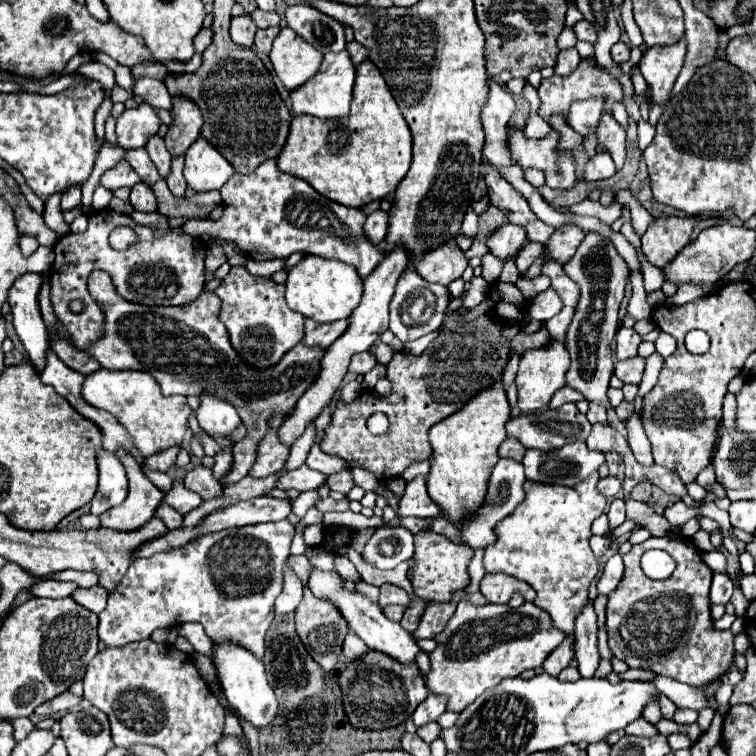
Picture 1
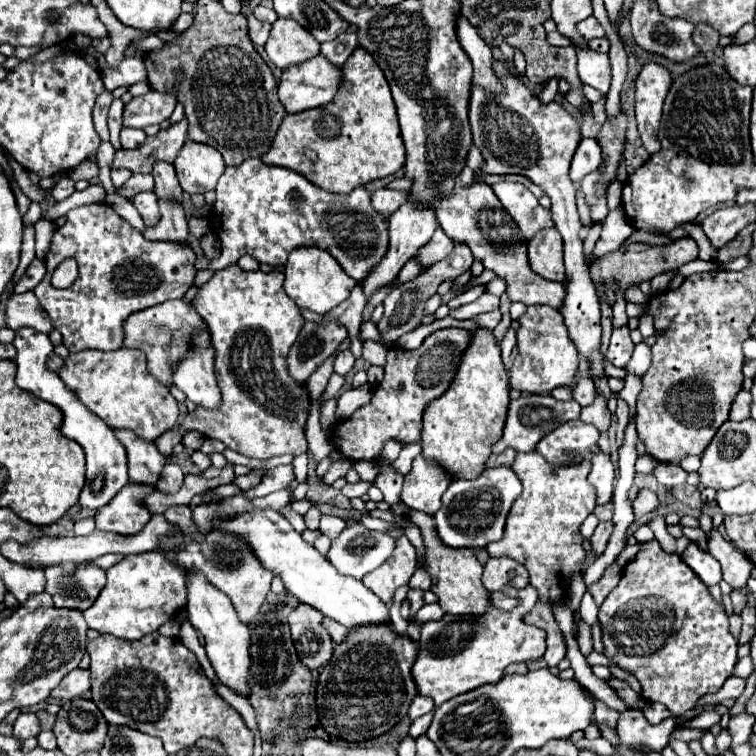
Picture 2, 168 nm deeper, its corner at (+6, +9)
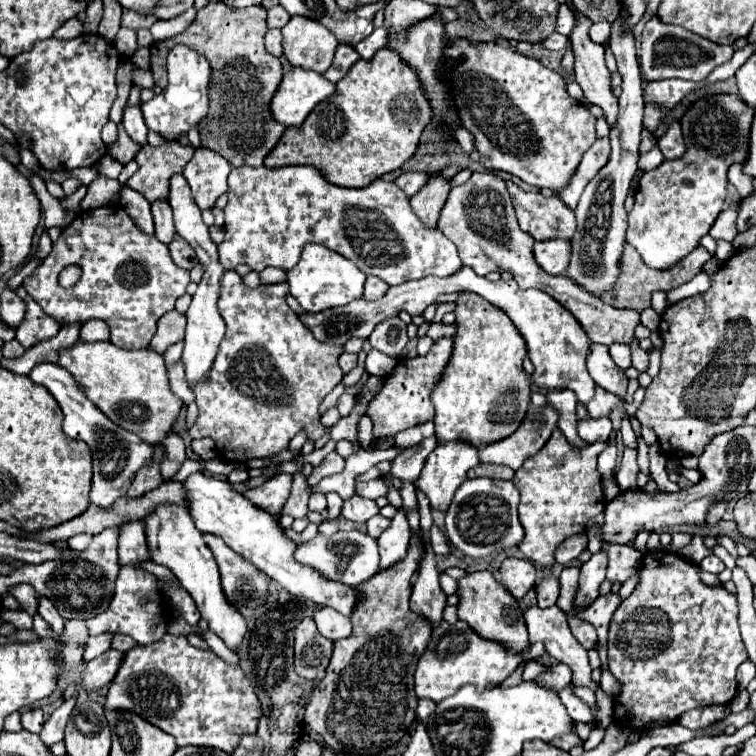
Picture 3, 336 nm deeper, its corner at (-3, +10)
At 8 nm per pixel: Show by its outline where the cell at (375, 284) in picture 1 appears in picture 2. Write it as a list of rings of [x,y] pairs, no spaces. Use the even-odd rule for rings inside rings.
[[[405,203],[401,205],[391,217],[389,217],[389,255],[385,255],[385,259],[377,265],[377,271],[373,271],[373,275],[369,275],[369,279],[361,281],[361,285],[365,287],[365,295],[371,297],[377,289],[381,289],[381,285],[391,283],[397,273],[401,271],[401,267],[413,259],[413,255],[417,253],[417,247],[423,247],[433,231],[437,229],[437,221],[435,221],[435,211],[431,205],[415,205],[415,203]]]

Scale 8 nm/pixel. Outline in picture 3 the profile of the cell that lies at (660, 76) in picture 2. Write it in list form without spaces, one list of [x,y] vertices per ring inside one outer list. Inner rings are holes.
[[[670,122],[666,126],[666,132],[658,138],[658,148],[664,154],[664,158],[682,158],[684,154],[684,140],[682,140],[682,132],[680,132],[680,124],[678,122]]]

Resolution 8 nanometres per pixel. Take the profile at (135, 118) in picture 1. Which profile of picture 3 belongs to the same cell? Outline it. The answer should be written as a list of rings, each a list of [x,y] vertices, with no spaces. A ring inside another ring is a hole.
[[[174,46],[167,57],[167,74],[168,86],[152,100],[142,104],[142,116],[150,130],[160,132],[166,140],[176,140],[182,132],[188,132],[192,126],[198,126],[208,112],[210,64],[202,54],[186,46]]]

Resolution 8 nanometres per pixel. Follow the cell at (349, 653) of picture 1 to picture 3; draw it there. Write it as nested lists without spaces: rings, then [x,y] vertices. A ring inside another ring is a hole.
[[[320,608],[320,610],[316,610],[314,612],[314,620],[318,624],[320,634],[326,636],[326,638],[330,638],[330,640],[334,640],[334,642],[340,640],[340,638],[350,636],[350,632],[352,632],[350,618],[338,614],[332,608]]]

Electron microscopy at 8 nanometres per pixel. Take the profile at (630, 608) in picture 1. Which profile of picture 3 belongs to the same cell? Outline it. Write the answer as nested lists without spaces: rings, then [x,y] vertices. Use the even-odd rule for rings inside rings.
[[[648,552],[644,556],[642,562],[642,570],[640,570],[640,580],[634,588],[634,592],[622,600],[622,604],[616,608],[612,620],[610,620],[610,632],[608,632],[608,664],[610,664],[610,672],[622,682],[622,694],[614,700],[614,720],[630,730],[648,730],[654,726],[666,726],[670,722],[674,722],[676,718],[680,718],[684,712],[692,710],[692,708],[702,708],[702,706],[710,706],[710,704],[728,704],[738,690],[738,682],[736,682],[736,668],[748,660],[744,642],[740,638],[740,630],[738,630],[738,604],[736,604],[736,596],[730,594],[724,586],[712,588],[706,586],[700,580],[700,568],[688,560],[684,560],[678,554],[670,554],[670,552]]]

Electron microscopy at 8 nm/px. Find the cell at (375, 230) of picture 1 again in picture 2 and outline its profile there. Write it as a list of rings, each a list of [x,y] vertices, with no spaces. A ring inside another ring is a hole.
[[[379,189],[373,193],[373,205],[377,207],[377,211],[381,211],[385,217],[389,217],[397,207],[401,207],[403,203],[409,201],[409,193],[407,191],[393,191],[393,189]]]

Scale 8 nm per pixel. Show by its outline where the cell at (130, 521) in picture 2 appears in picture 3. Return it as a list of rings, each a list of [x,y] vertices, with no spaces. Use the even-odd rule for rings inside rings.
[[[142,520],[128,522],[122,526],[122,534],[118,536],[118,558],[122,566],[136,566],[142,560],[150,560],[144,528],[146,524]]]

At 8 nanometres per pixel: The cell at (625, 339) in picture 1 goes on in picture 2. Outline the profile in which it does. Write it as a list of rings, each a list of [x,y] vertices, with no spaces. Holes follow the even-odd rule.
[[[621,327],[621,329],[613,329],[611,335],[611,343],[607,349],[607,361],[613,363],[615,367],[625,367],[631,359],[633,353],[633,341],[629,337],[629,327]]]

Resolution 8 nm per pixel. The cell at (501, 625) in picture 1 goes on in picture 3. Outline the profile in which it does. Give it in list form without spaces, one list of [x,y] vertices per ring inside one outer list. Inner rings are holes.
[[[442,620],[432,630],[432,640],[416,666],[416,696],[442,702],[466,684],[474,684],[478,692],[488,690],[490,686],[502,684],[518,668],[522,656],[524,654],[508,654],[506,646],[498,646],[498,642],[486,642],[484,638],[478,638],[478,634],[474,634],[474,630],[470,630],[470,626],[466,626],[462,620],[456,624]]]

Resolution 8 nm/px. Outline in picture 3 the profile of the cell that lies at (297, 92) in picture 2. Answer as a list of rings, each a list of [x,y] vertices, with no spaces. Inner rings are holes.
[[[294,66],[284,74],[270,108],[274,118],[284,126],[300,126],[312,108],[334,92],[336,84],[324,74]]]

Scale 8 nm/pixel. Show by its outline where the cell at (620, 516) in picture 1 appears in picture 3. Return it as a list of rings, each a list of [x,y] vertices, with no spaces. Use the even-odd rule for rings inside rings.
[[[606,550],[592,554],[592,558],[582,564],[580,586],[578,586],[574,606],[588,606],[598,598],[598,588],[604,582],[604,576],[606,576],[606,564],[608,564]]]

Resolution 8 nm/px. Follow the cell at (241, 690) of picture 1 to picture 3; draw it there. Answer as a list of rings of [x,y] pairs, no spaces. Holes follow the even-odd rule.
[[[174,504],[158,506],[152,514],[144,518],[144,522],[146,522],[146,540],[148,540],[150,558],[158,564],[164,564],[176,574],[180,584],[194,598],[202,618],[208,622],[208,628],[216,636],[220,636],[232,652],[238,652],[238,646],[242,644],[242,638],[248,630],[246,620],[240,614],[240,610],[222,594],[222,582],[218,578],[218,564],[214,562],[210,548],[204,544],[202,532],[194,526],[188,508],[174,506]]]

